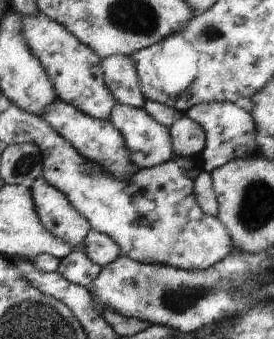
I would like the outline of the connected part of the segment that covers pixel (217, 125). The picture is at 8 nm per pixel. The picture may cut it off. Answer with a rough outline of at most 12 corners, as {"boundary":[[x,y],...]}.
{"boundary":[[197,103],[184,115],[204,134],[210,173],[257,154],[251,115],[235,103]]}

